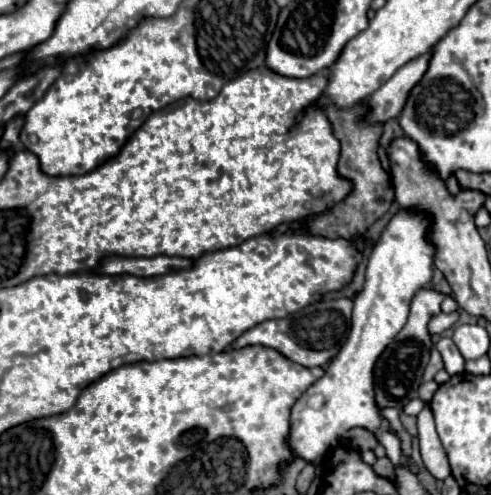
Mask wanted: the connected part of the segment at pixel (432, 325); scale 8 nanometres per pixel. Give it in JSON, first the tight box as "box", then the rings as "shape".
{"box":[429,310,459,334],"shape":[[[455,310],[455,312],[451,312],[451,314],[437,314],[437,316],[433,316],[431,318],[431,322],[429,322],[429,332],[431,334],[441,334],[443,330],[447,330],[447,328],[451,328],[455,322],[457,322],[457,318],[459,318],[459,310]]]}

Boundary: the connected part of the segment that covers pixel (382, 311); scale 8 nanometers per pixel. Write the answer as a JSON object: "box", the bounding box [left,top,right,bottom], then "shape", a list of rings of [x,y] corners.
{"box":[279,210,431,474],"shape":[[[401,210],[393,216],[381,238],[375,242],[373,252],[367,260],[365,286],[353,300],[353,326],[347,342],[327,366],[323,378],[319,378],[303,392],[303,396],[295,404],[295,410],[291,408],[291,426],[287,440],[291,458],[279,464],[281,470],[289,468],[299,458],[315,462],[317,458],[329,454],[337,446],[337,438],[341,438],[347,430],[361,426],[377,436],[377,440],[385,446],[387,458],[395,468],[407,466],[413,474],[419,474],[419,468],[413,458],[403,454],[401,440],[389,432],[387,420],[381,416],[381,410],[375,408],[371,372],[375,360],[379,358],[379,352],[387,348],[387,344],[407,322],[413,294],[427,286],[431,282],[431,276],[431,244],[423,240],[423,224],[419,224],[415,216],[407,216],[407,212]]]}

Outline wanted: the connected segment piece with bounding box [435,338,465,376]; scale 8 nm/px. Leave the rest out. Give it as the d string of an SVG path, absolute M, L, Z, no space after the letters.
M441 338L435 346L437 346L437 350L439 350L441 356L443 356L445 370L447 370L451 376L463 372L463 364L465 364L465 360L463 360L461 352L457 350L457 346L453 344L451 338Z

